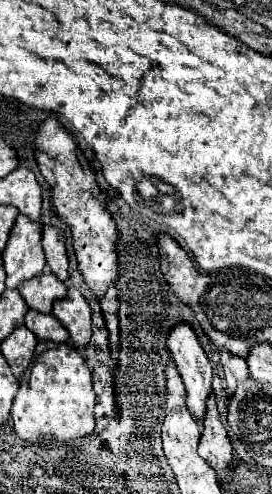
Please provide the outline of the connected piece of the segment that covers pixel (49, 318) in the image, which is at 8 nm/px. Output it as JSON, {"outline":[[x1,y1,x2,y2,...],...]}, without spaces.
{"outline":[[29,309,29,313,25,315,25,327,33,331,39,339,49,339,55,343,69,341,67,329,63,329,63,325,59,325,59,321,55,321,53,315,43,315,43,313]]}

